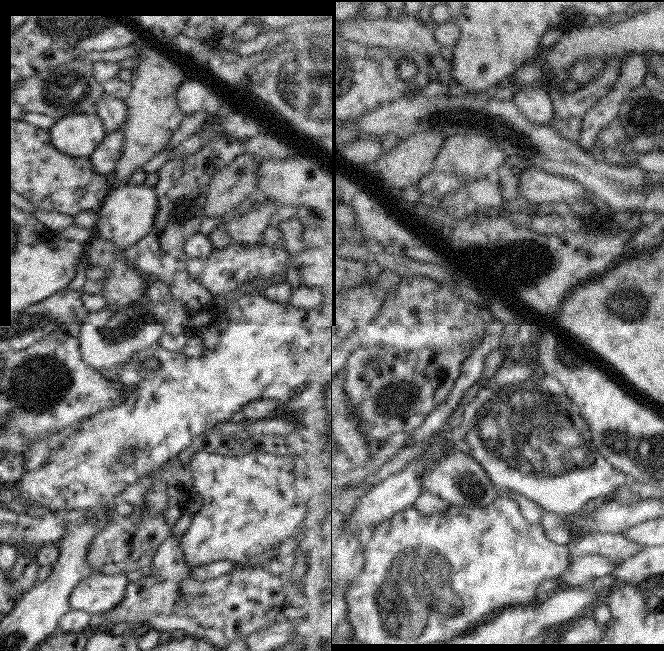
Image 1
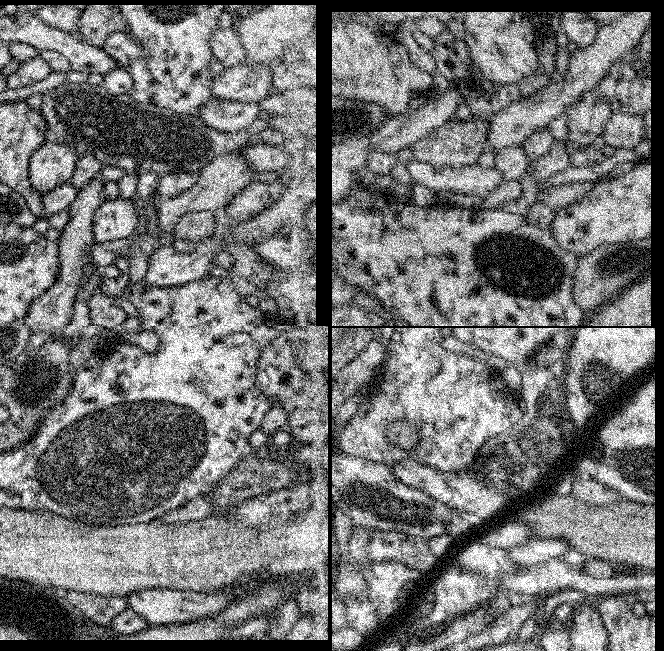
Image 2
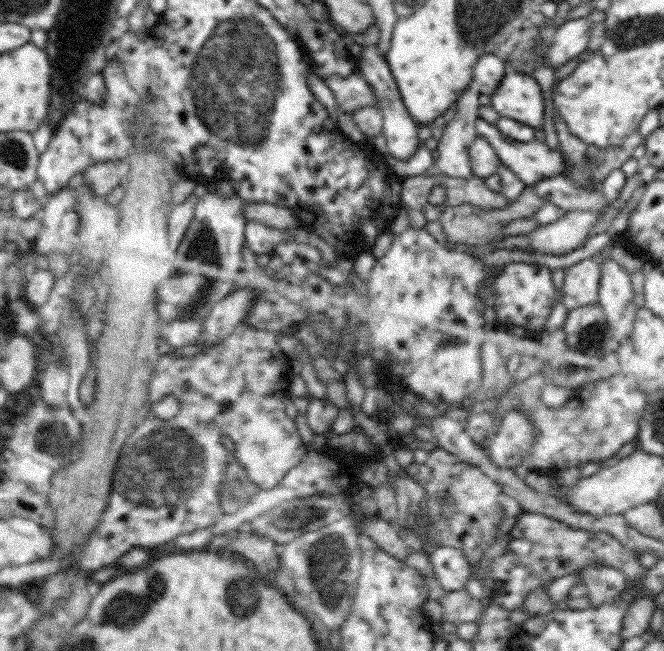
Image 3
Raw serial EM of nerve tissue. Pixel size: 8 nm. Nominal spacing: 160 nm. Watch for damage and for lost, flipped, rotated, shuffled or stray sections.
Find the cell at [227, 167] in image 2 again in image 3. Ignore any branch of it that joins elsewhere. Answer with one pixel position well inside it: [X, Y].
[458, 135]

